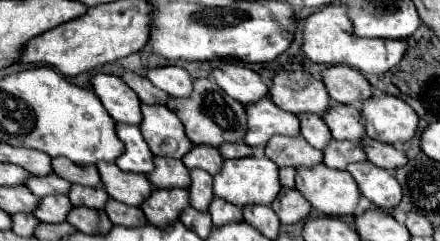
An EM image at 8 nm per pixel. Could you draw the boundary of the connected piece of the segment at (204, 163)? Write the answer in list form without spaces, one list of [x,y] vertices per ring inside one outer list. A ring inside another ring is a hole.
[[[193,145],[193,149],[183,157],[183,163],[187,165],[187,169],[203,169],[211,175],[221,173],[223,161],[225,159],[217,149],[205,147],[205,145]]]

